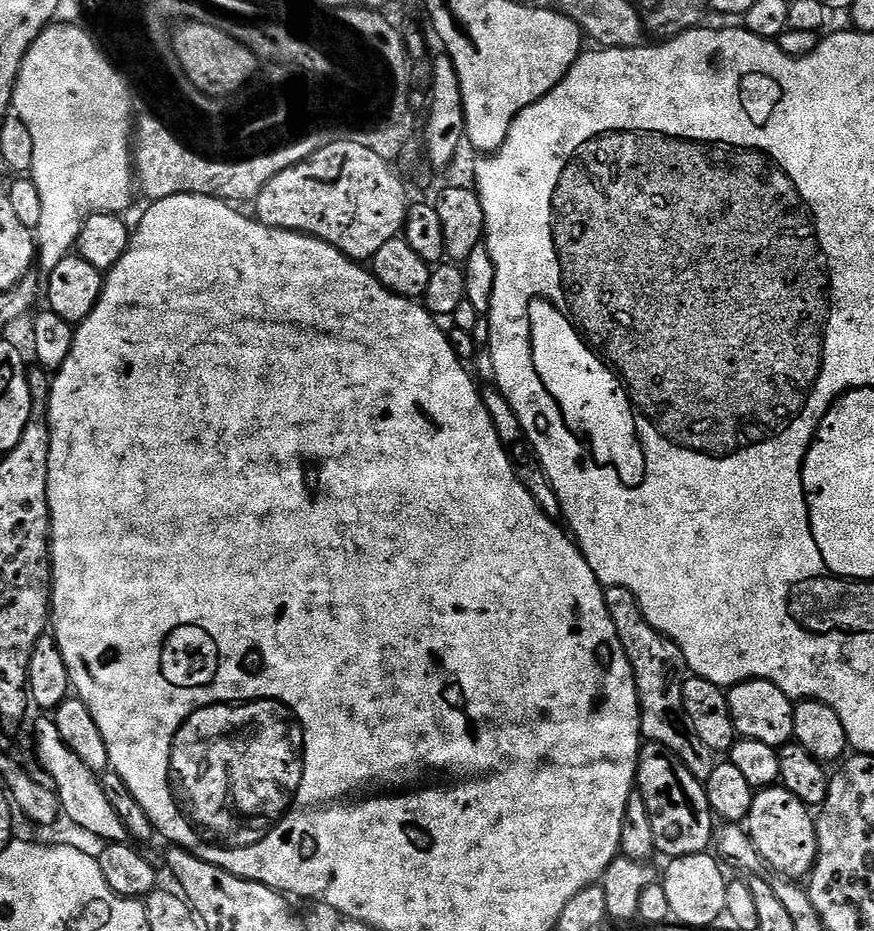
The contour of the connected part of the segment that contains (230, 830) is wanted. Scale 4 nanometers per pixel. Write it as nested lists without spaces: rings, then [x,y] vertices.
[[[236,696],[236,700],[208,700],[208,704],[196,704],[176,728],[172,728],[172,740],[168,740],[168,772],[164,772],[164,788],[168,788],[168,796],[172,796],[172,804],[176,804],[176,812],[180,812],[180,820],[196,832],[196,840],[200,844],[208,844],[208,848],[220,848],[220,852],[248,852],[248,848],[256,848],[256,844],[264,844],[292,812],[296,812],[296,804],[300,804],[300,788],[304,788],[304,776],[308,776],[308,728],[304,728],[304,716],[288,704],[288,700],[280,700],[280,696]]]

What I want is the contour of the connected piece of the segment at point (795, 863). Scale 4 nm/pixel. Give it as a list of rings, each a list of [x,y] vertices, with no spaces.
[[[782,786],[759,789],[753,795],[746,827],[758,854],[774,872],[789,878],[804,878],[811,873],[816,864],[816,821],[808,805],[798,802],[790,790]]]

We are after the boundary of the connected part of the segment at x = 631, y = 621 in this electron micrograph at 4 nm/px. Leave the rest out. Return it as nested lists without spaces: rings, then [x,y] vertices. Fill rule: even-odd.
[[[605,588],[604,597],[610,610],[610,622],[614,622],[614,630],[618,630],[618,638],[626,650],[626,658],[636,679],[641,737],[653,744],[666,746],[666,750],[674,753],[682,762],[682,766],[686,766],[686,770],[694,774],[694,778],[701,782],[708,781],[710,774],[714,774],[718,756],[710,750],[710,746],[706,746],[706,742],[702,742],[702,738],[698,738],[698,734],[694,734],[694,726],[690,726],[690,718],[682,702],[682,686],[688,672],[688,663],[682,650],[669,636],[654,630],[654,626],[646,622],[629,588]]]

